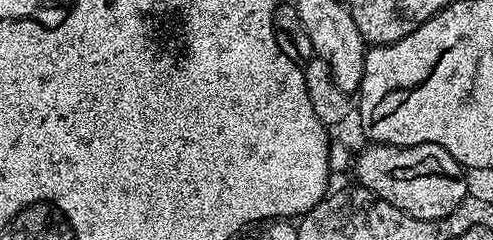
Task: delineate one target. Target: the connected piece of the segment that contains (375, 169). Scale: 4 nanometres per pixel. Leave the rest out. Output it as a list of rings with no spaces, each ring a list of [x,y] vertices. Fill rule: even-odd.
[[[370,142],[366,146],[355,155],[356,182],[411,217],[447,217],[447,213],[454,211],[470,194],[469,183],[465,180],[466,168],[439,145],[392,147],[391,144]]]

